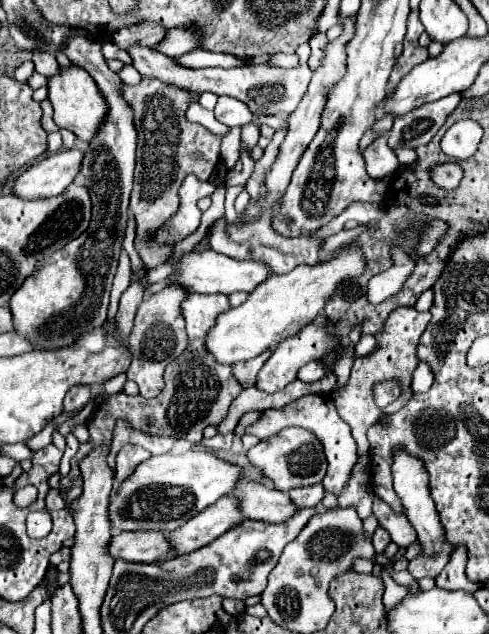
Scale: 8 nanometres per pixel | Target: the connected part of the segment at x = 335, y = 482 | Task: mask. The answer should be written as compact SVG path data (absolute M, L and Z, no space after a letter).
M310 394L295 400L292 404L286 404L284 408L264 410L264 414L254 424L246 426L246 434L252 434L252 436L258 436L260 440L266 440L266 438L278 434L280 430L290 428L290 426L306 428L318 436L318 440L324 446L326 460L328 460L328 474L322 480L322 484L328 492L340 496L340 492L344 490L344 486L352 478L352 468L358 460L358 454L356 454L356 442L350 434L350 426L344 424L344 420L338 416L332 398L328 395Z

